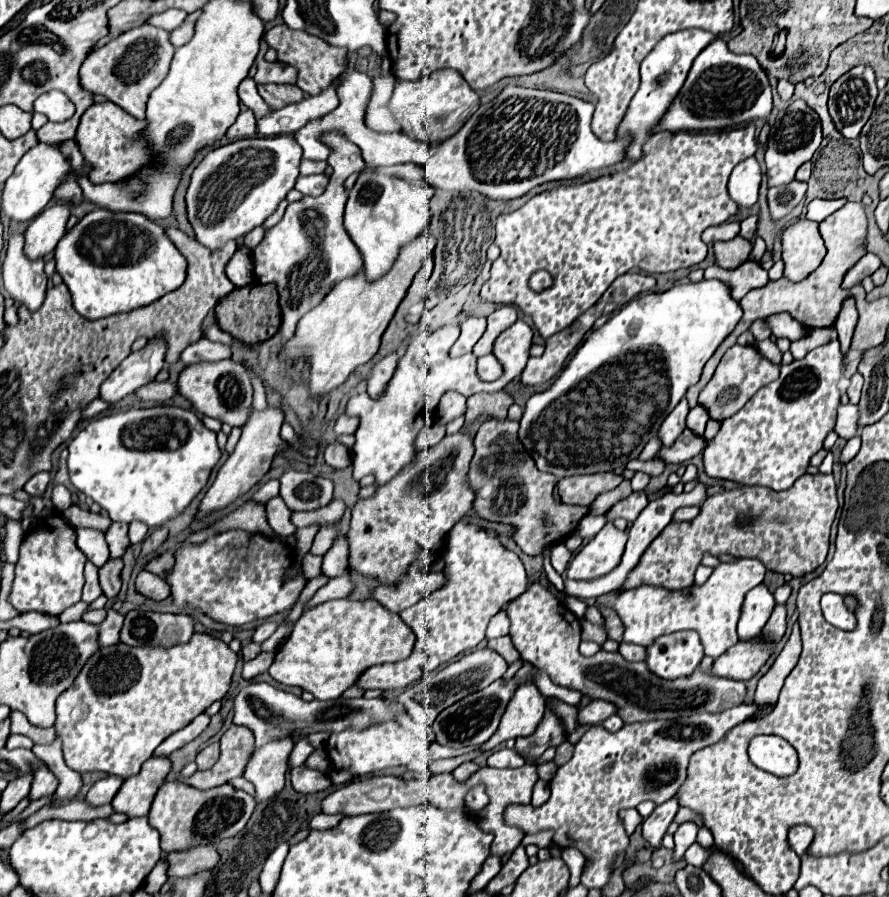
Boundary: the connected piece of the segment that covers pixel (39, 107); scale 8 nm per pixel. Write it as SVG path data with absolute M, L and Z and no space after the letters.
M50 90L34 102L34 112L42 112L50 122L64 122L74 114L74 104L60 90Z

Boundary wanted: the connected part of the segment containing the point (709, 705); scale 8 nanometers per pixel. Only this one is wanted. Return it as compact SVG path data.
M532 584L528 592L506 606L506 614L512 622L510 634L516 650L520 650L524 662L546 670L554 684L578 690L592 700L612 702L618 708L618 716L626 724L658 718L680 718L696 712L718 714L744 702L746 686L738 680L712 676L702 670L696 670L692 676L688 676L688 680L660 680L658 676L652 676L652 672L648 672L642 662L628 662L618 652L604 652L601 649L597 656L582 656L578 652L580 624L576 618L568 622L563 611L550 590Z

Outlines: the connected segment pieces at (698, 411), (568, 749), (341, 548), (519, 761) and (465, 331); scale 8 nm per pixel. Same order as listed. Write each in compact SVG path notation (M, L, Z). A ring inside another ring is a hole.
M692 408L688 418L686 418L686 428L692 430L696 436L702 436L704 434L704 428L706 428L706 422L708 422L708 414L704 412L704 408Z
M569 740L564 741L560 746L558 746L554 758L556 765L562 766L568 762L572 757L573 750L574 746L569 742Z
M344 536L336 540L336 544L326 552L326 558L322 560L322 574L328 578L334 576L342 576L348 574L348 560L346 560L346 544L344 544Z
M508 748L496 750L488 756L488 766L492 768L520 768L522 764L524 764L524 758L518 752Z
M468 318L460 324L460 338L450 348L450 356L462 356L466 352L472 352L474 344L480 340L480 336L486 330L486 318Z

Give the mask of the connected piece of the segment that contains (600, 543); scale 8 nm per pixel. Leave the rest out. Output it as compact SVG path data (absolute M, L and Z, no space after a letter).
M608 522L608 524L572 558L572 562L570 562L568 568L566 568L566 576L568 576L568 578L574 578L574 580L592 580L592 578L598 578L598 576L608 574L608 572L610 572L612 568L616 568L616 564L620 562L622 552L624 552L624 546L626 546L626 530L618 530L618 528L614 528L612 522Z

